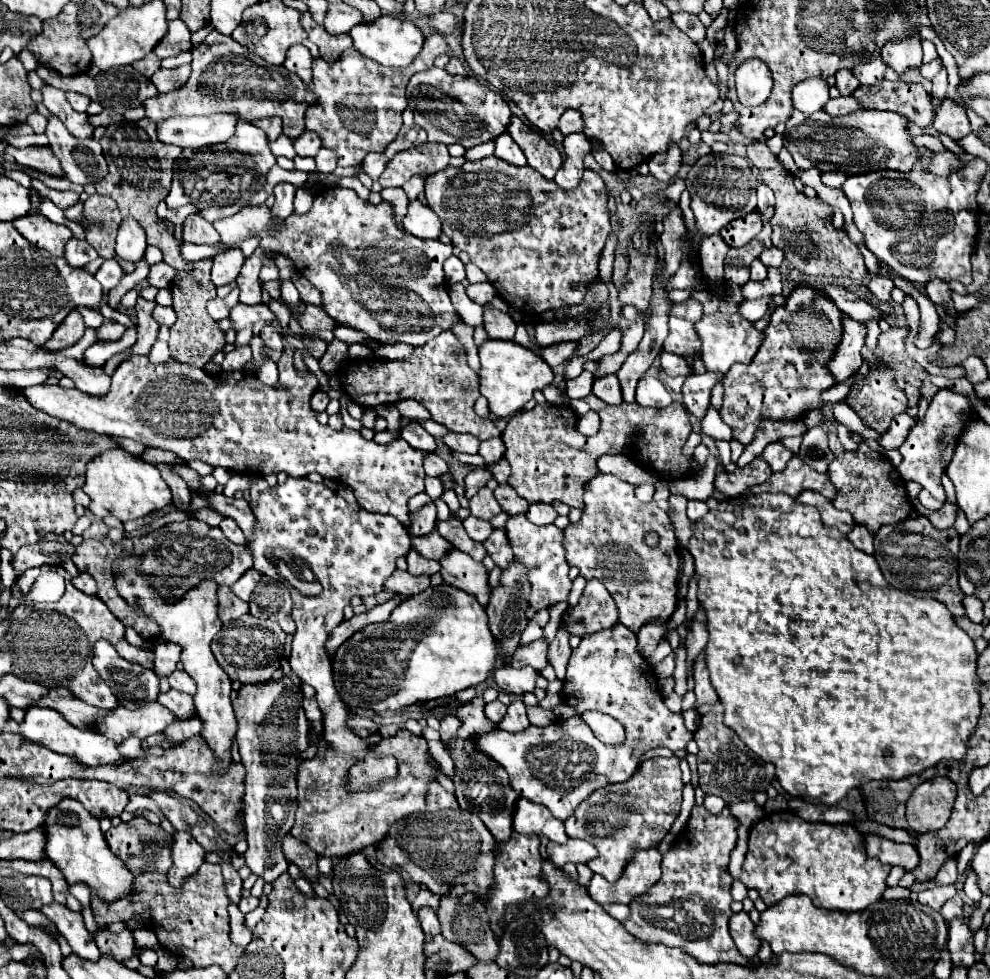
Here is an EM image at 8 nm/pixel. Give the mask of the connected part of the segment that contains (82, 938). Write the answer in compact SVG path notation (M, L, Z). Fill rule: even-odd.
M57 902L43 906L41 912L57 926L57 930L65 936L71 950L75 954L79 954L79 958L83 958L83 960L99 960L101 958L101 952L99 952L93 936L87 932L87 928L83 924L81 912L73 912L67 906L57 904Z

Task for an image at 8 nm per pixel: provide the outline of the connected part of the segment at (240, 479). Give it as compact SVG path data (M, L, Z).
M233 474L231 480L229 480L227 486L225 486L225 496L233 496L235 490L247 490L247 488L249 488L249 478L247 478L247 476Z

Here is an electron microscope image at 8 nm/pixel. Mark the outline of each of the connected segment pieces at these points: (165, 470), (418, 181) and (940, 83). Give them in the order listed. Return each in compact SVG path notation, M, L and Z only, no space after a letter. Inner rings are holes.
M159 464L157 468L159 468L163 480L169 484L171 492L173 492L173 504L175 504L175 508L181 510L181 512L185 512L185 514L193 514L193 510L191 510L191 492L189 492L187 484L175 472L169 470L171 466Z
M419 174L419 176L415 176L415 178L411 178L409 182L405 182L403 184L403 190L407 192L407 196L409 196L409 200L415 200L417 196L419 196L419 192L423 192L423 182L425 182L425 174Z
M941 68L939 74L933 78L933 106L941 104L941 98L945 98L945 90L947 90L947 70Z

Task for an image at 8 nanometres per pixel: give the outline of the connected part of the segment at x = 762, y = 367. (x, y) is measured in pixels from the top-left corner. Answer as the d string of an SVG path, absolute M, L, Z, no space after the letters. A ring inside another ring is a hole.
M801 286L791 292L785 306L777 306L771 316L771 324L765 330L765 340L753 358L751 364L735 364L723 378L723 408L721 418L733 430L733 438L739 440L743 446L753 440L753 434L761 422L761 418L771 420L795 420L801 418L805 412L813 408L825 406L821 402L821 392L831 388L835 380L827 372L827 362L833 356L835 348L835 318L843 318L843 312L825 296L821 296L815 288Z

